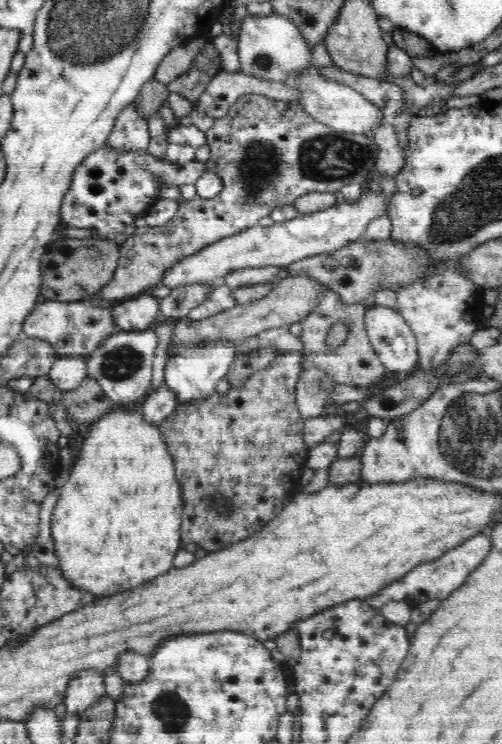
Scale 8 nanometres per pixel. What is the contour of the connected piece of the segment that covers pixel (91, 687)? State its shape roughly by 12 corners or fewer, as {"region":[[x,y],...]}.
{"region":[[83,671],[67,688],[68,714],[77,716],[106,694],[97,671]]}

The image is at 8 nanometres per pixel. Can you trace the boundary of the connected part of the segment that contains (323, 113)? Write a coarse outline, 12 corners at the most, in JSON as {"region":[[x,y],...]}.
{"region":[[319,67],[294,80],[298,103],[341,134],[368,134],[385,115]]}

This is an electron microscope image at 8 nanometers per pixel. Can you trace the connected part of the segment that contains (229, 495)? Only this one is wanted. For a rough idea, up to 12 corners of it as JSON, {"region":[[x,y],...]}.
{"region":[[304,352],[160,422],[184,544],[258,532],[300,485]]}

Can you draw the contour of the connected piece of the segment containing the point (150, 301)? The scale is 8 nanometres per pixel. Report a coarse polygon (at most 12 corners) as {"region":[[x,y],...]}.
{"region":[[139,294],[112,308],[122,331],[150,329],[160,300]]}

